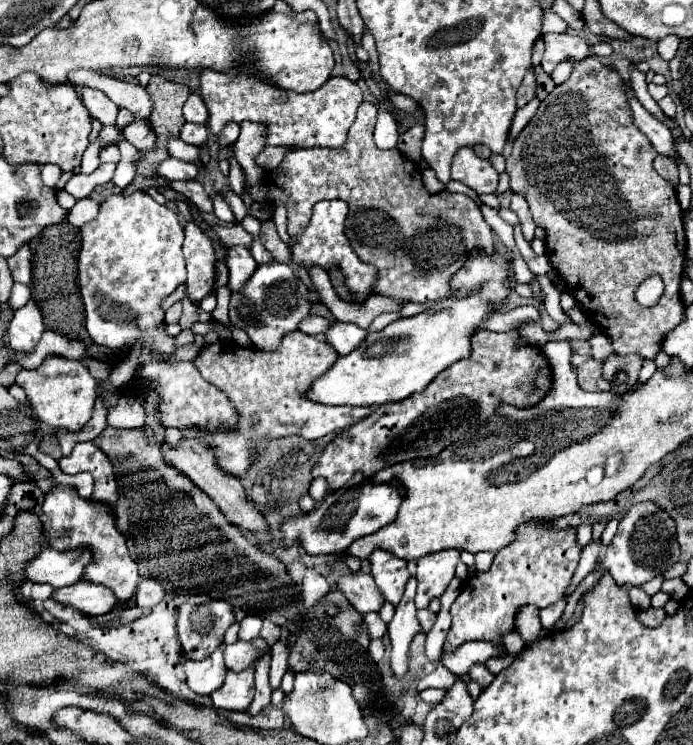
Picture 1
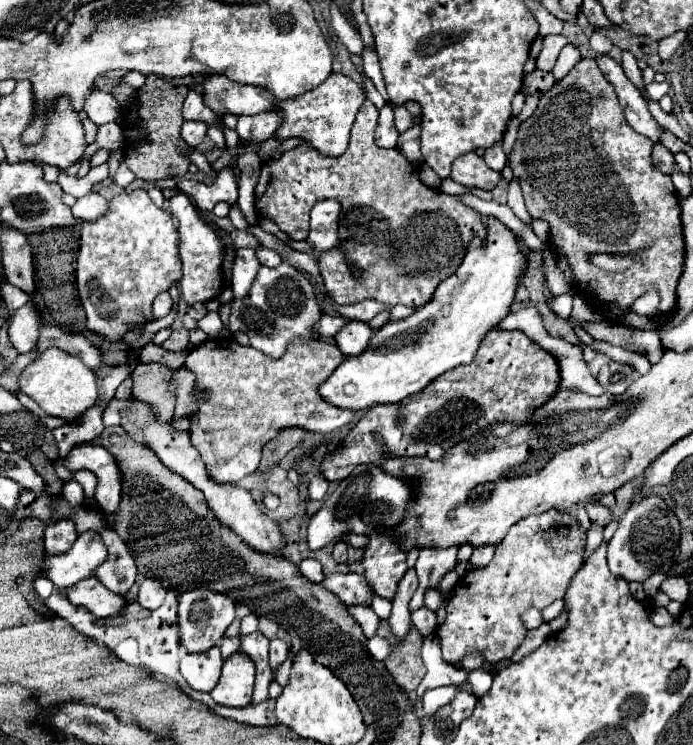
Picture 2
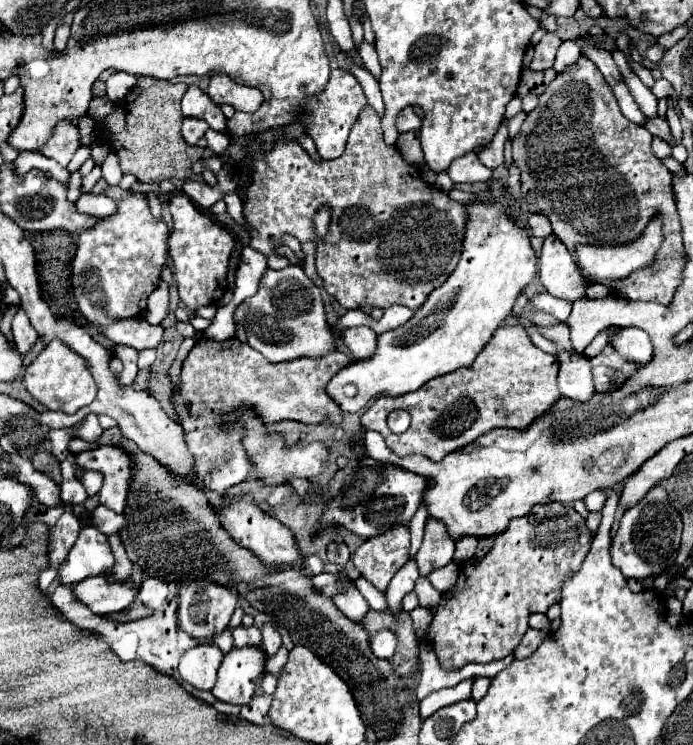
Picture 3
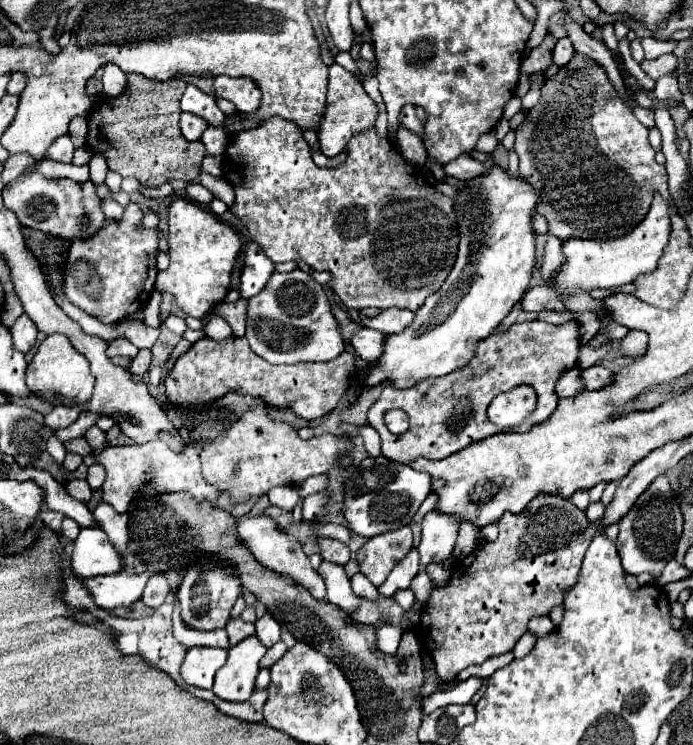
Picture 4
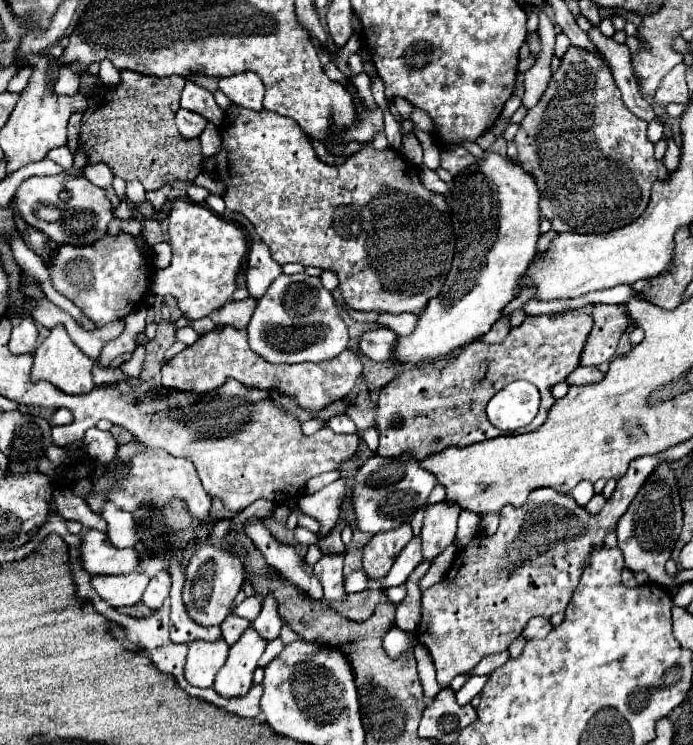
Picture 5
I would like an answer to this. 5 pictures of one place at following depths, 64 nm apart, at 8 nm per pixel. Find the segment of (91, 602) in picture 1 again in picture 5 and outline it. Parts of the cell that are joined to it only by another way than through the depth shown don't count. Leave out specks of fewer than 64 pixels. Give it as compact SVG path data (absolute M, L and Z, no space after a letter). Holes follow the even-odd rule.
M134 572L126 576L92 576L92 588L104 602L108 602L108 606L120 608L140 602L148 580L150 578L144 572Z

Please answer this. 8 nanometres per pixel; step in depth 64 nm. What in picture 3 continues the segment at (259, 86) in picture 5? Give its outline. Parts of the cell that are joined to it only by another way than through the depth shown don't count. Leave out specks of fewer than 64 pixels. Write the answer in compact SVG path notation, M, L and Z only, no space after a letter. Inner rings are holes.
M222 74L210 78L206 94L216 106L230 104L234 110L242 110L242 112L256 112L264 100L258 88L236 84L232 78Z

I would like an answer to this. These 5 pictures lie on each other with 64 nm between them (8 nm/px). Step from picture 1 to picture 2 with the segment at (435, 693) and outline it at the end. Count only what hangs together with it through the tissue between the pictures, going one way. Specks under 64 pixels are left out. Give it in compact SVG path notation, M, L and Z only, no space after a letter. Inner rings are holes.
M444 686L444 688L434 688L434 690L426 690L422 696L422 704L424 704L424 712L426 716L434 714L440 706L448 704L456 692L460 690L460 686Z

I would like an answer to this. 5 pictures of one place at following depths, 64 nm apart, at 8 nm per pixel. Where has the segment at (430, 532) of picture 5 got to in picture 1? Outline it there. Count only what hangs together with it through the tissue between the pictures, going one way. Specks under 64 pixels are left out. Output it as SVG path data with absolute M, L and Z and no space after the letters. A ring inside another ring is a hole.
M442 550L436 554L428 554L417 560L416 568L416 608L428 608L432 598L440 598L454 578L456 564L460 560L460 552Z

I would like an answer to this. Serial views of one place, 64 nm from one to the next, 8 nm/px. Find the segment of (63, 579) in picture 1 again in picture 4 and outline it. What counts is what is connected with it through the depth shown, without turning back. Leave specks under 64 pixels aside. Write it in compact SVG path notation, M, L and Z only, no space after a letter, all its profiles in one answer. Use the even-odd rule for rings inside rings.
M84 528L76 538L70 568L78 578L118 574L122 568L122 560L110 544L106 532L102 532L100 528Z

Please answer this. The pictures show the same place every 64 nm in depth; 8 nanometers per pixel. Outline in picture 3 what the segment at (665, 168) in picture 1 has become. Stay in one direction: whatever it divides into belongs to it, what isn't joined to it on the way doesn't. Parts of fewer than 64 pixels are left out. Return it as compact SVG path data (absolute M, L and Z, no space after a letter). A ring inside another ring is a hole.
M654 138L654 142L652 142L652 152L654 152L654 156L656 156L658 160L664 160L664 158L670 158L670 156L672 156L672 148L670 148L664 140L660 140L660 138Z

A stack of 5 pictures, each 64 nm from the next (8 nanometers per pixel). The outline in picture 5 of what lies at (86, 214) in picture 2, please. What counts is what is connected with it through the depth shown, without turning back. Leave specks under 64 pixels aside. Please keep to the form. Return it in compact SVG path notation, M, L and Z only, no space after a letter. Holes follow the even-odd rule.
M120 192L120 204L118 204L118 208L112 208L112 214L116 216L116 218L120 218L120 220L130 220L132 216L132 208L126 204L126 192Z

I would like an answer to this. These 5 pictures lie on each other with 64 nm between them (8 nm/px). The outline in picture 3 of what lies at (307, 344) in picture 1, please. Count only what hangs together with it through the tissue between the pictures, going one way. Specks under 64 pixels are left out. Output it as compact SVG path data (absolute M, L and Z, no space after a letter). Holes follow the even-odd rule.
M200 338L182 364L180 388L172 392L172 404L182 418L185 440L188 450L194 454L200 484L216 492L226 492L244 482L250 474L250 456L246 456L246 450L242 448L244 430L240 416L224 416L234 414L242 406L254 410L264 424L282 420L324 426L340 424L342 410L326 396L326 384L334 372L348 362L350 356L334 350L330 356L324 356L324 360L302 358L272 364L260 352L236 338L226 342ZM224 422L232 422L234 432L224 432Z

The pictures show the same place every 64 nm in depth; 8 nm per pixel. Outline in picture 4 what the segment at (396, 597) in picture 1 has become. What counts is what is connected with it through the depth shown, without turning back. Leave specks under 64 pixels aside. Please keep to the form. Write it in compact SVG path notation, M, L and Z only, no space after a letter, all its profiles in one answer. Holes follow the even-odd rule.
M402 526L394 532L378 534L370 538L360 552L356 554L356 562L360 572L374 584L380 586L392 568L410 552L412 548L412 530L410 526Z

